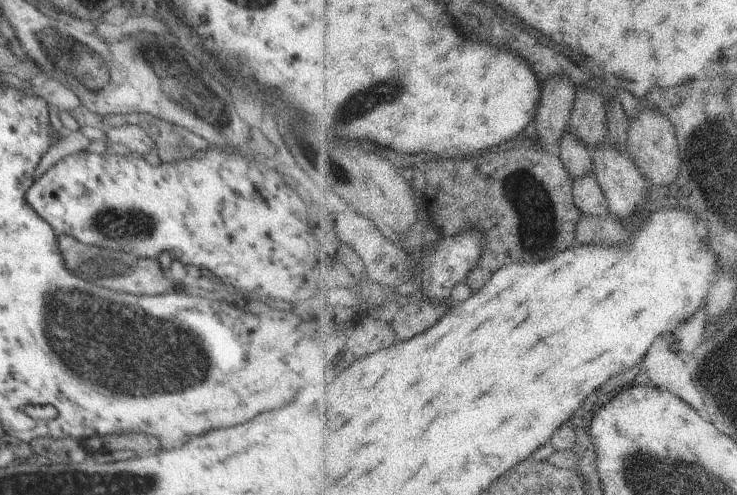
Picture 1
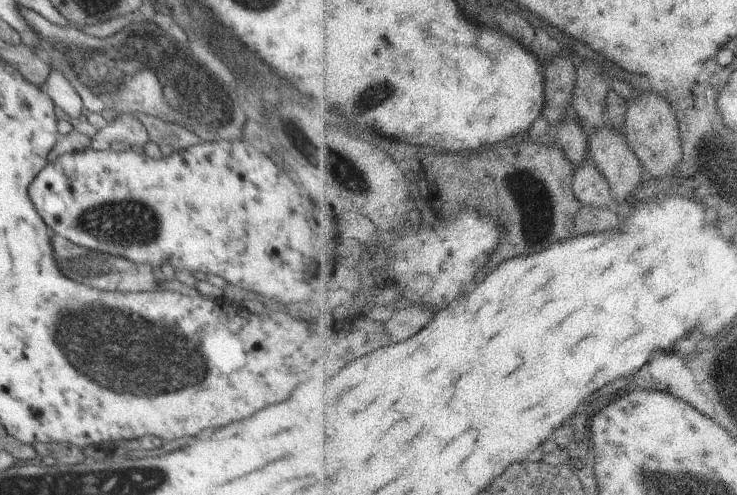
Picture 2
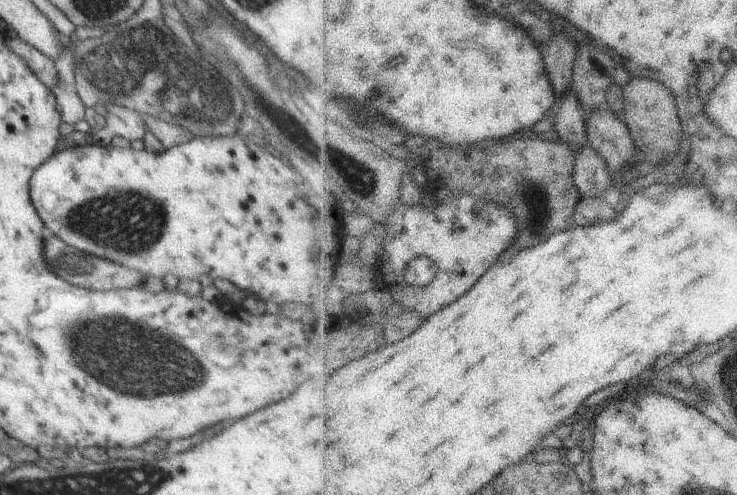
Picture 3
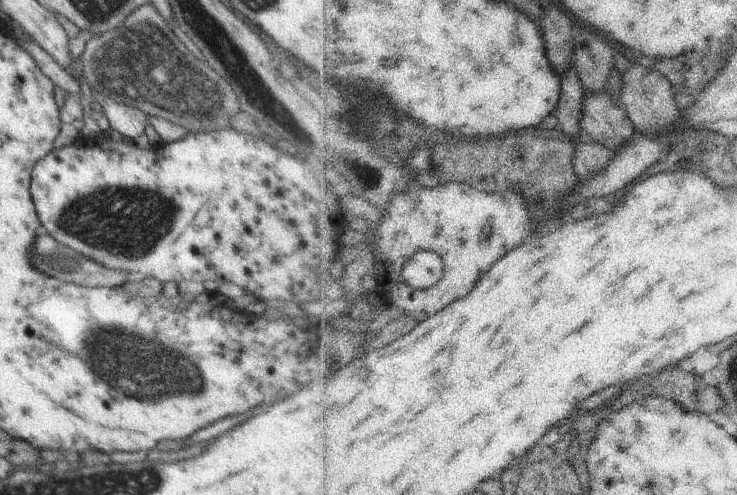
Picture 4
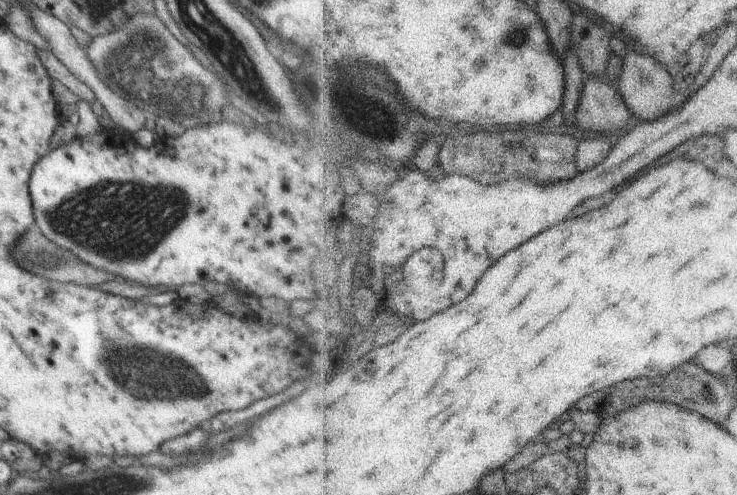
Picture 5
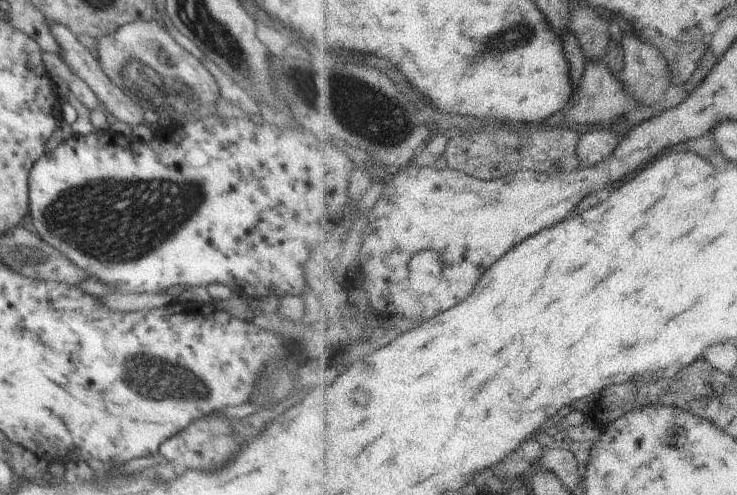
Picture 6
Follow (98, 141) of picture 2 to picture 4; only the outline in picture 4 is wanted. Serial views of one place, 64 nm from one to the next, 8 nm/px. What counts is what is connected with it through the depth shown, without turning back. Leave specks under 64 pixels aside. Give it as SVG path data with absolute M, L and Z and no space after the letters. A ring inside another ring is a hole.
M96 90L92 98L99 102L108 118L110 123L108 135L112 133L122 139L133 140L144 134L148 116L138 108L131 108L98 92L99 90Z

